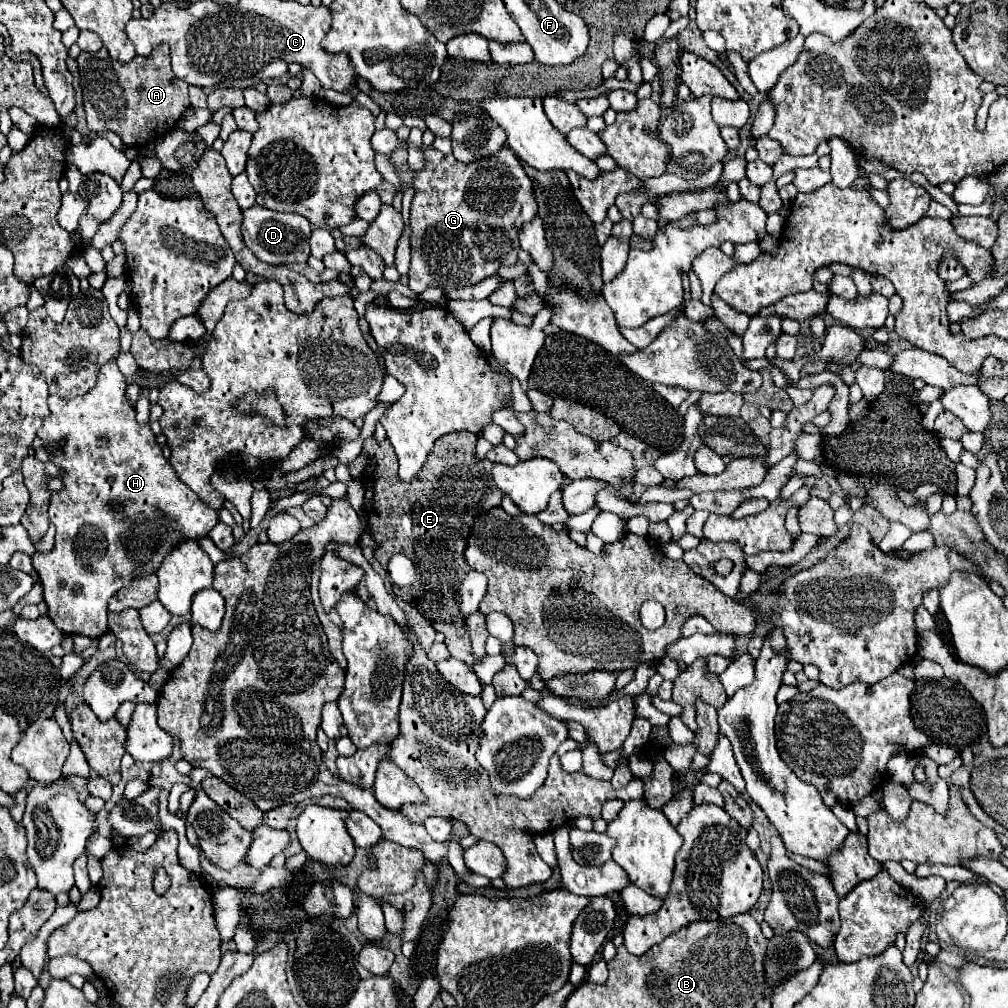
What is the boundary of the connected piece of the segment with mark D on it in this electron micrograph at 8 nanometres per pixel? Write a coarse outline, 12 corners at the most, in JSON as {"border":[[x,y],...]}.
{"border":[[252,205],[242,239],[264,263],[302,263],[310,223]]}

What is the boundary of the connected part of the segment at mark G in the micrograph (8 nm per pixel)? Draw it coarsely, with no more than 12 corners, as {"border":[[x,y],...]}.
{"border":[[504,143],[422,145],[408,287],[470,287],[518,261],[534,185]]}

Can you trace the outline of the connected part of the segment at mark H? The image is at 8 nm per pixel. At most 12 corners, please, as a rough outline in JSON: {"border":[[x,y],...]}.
{"border":[[114,361],[38,437],[64,469],[48,617],[102,637],[108,599],[218,511],[136,421]]}

